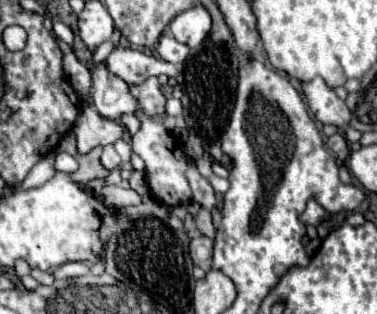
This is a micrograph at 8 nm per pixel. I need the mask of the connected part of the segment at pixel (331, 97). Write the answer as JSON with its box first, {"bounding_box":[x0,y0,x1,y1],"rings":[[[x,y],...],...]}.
{"bounding_box":[302,78,352,126],"rings":[[[316,78],[308,84],[302,84],[304,94],[308,98],[308,106],[316,120],[322,124],[334,124],[334,126],[348,126],[352,120],[352,112],[346,106],[344,100],[340,100],[332,88],[324,84],[324,80]]]}

